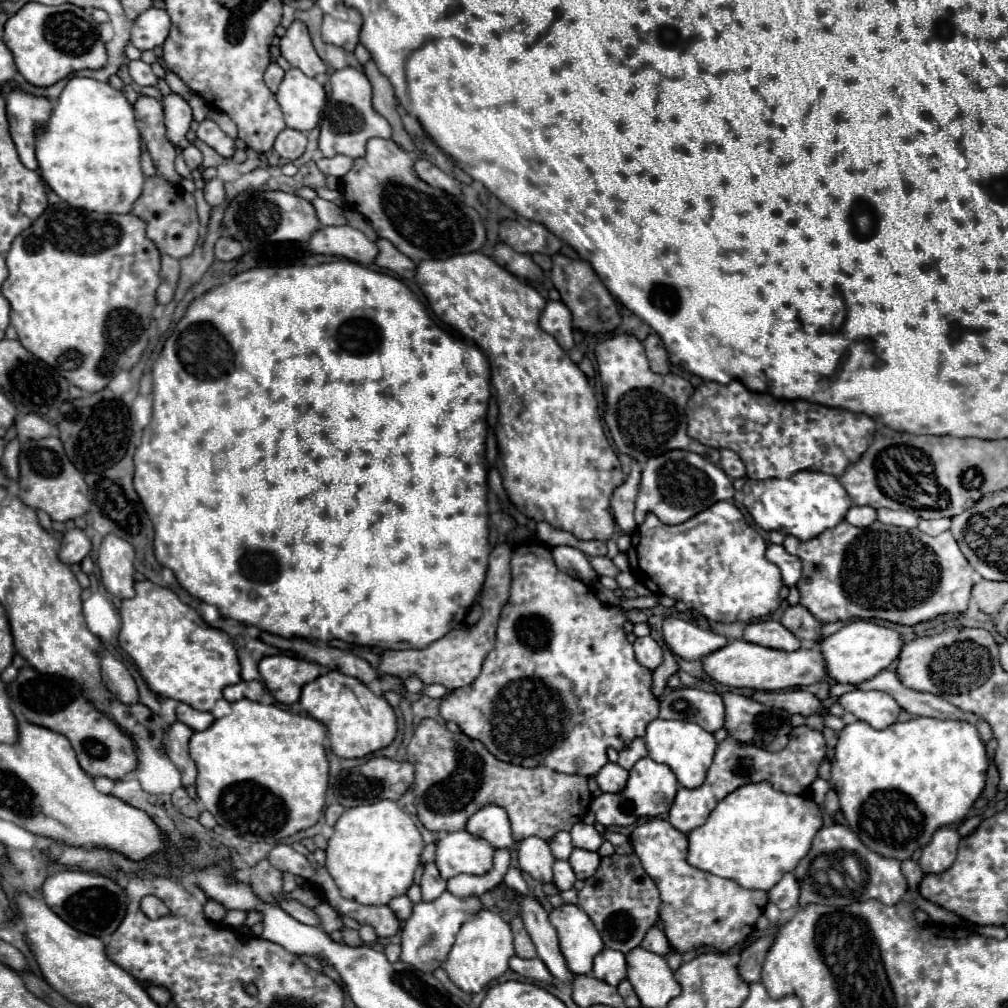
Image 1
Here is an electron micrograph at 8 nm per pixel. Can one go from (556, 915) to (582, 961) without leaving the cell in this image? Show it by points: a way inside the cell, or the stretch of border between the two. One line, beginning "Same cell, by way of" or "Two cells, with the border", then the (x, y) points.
Same cell, by way of (583, 947)

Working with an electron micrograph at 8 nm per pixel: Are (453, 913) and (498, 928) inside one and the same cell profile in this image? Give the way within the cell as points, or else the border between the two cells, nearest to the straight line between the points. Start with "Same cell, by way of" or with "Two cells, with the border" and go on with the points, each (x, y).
Two cells, with the border (442, 966), (442, 963), (447, 959), (448, 953), (450, 953), (451, 951), (452, 945), (454, 944), (456, 935), (458, 934), (460, 927), (482, 909)

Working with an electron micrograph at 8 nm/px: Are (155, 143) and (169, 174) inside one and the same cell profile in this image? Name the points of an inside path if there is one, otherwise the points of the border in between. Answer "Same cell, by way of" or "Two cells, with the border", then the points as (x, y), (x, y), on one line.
Same cell, by way of (163, 157)

